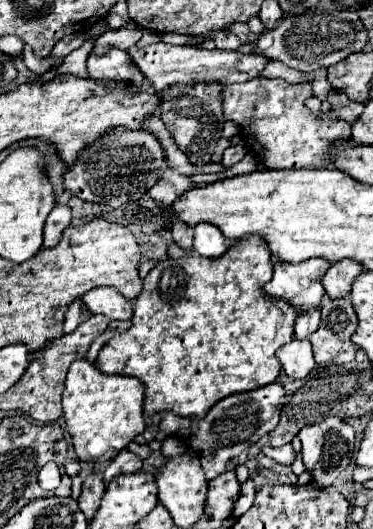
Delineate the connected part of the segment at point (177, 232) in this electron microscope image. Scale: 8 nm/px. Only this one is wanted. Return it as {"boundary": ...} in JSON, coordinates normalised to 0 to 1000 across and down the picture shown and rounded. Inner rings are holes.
{"boundary":[[[466,420],[466,423],[461,423],[461,450],[466,450],[466,457],[472,457],[483,469],[493,469],[493,473],[515,473],[520,439],[515,439],[515,431],[504,431],[499,423]]]}

